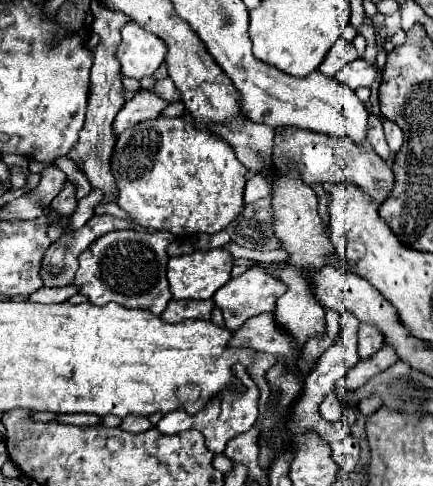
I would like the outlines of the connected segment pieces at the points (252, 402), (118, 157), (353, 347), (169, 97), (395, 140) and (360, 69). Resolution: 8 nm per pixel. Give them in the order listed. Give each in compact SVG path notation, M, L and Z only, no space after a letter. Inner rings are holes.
M236 363L232 369L234 369L234 377L240 379L240 385L242 385L240 391L238 391L238 387L224 389L210 403L206 403L206 407L200 413L196 413L196 415L188 415L186 411L166 413L156 427L164 435L174 435L174 433L180 433L180 431L186 431L186 429L198 429L206 437L206 447L212 453L222 453L224 447L226 447L226 443L232 437L236 437L236 435L248 431L250 427L254 427L254 423L258 419L258 399L260 399L258 385L250 379L250 375L246 373L246 367L242 363Z
M160 115L156 119L142 121L122 135L118 135L114 153L110 157L112 175L118 187L116 203L142 227L168 231L172 235L190 235L190 233L218 233L230 221L238 217L244 207L244 185L248 179L246 167L236 159L230 145L208 129L196 127L192 121L182 117Z
M342 317L340 339L338 339L330 349L326 349L326 351L322 353L322 357L318 359L314 371L312 371L312 373L306 377L306 381L304 381L304 391L302 391L300 399L298 399L298 401L294 403L294 407L292 407L292 415L290 415L290 419L288 419L288 429L290 429L292 433L294 433L294 431L296 431L296 433L316 431L316 433L318 433L324 441L328 441L328 443L342 441L342 439L350 433L344 423L338 423L338 429L336 429L336 425L328 423L328 421L318 413L318 407L320 407L320 403L324 401L324 397L326 397L332 389L336 389L338 381L346 375L346 371L360 361L360 357L358 357L358 339L356 339L358 323L360 323L360 321L358 321L356 317Z
M170 77L156 81L154 87L150 87L150 93L158 93L158 97L166 99L166 103L182 103L182 97L178 95L178 89Z
M380 115L380 119L382 119L382 125L384 125L384 135L386 135L388 147L390 147L392 153L396 153L398 147L402 147L402 143L404 143L404 133L402 133L402 129L400 129L396 123L392 123L390 119L386 119L386 117L382 117L382 115Z
M356 59L356 61L348 63L346 67L342 67L342 71L338 71L336 79L354 91L362 85L370 87L376 79L376 69L372 65L368 65L364 59Z

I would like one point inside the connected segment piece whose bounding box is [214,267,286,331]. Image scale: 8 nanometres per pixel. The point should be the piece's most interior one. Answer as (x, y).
(254, 292)

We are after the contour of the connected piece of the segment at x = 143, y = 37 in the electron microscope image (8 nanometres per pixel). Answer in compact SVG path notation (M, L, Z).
M128 21L122 27L122 41L116 57L122 65L122 75L142 79L160 67L166 57L166 43L138 27L138 23Z

